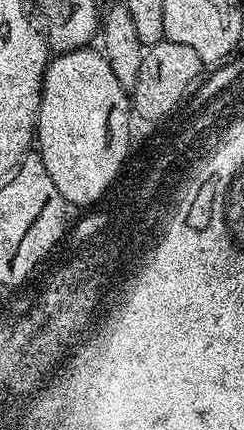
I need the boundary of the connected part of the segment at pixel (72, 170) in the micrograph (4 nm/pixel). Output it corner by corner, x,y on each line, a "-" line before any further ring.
86,46
79,51
55,55
48,62
47,72
43,74
43,90
39,93
37,154
45,161
45,169
49,169
49,177
53,177
53,185
57,185
57,191
62,192
67,200
80,199
87,203
87,199
95,199
95,195
107,187
111,175
122,168
119,159
124,158
127,132
132,129
132,104
128,88
113,77
113,69
109,69
109,61
102,50

